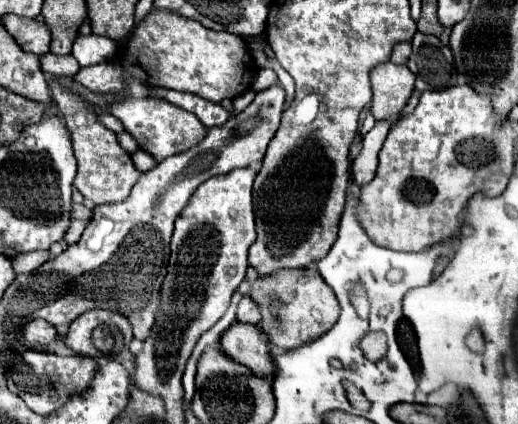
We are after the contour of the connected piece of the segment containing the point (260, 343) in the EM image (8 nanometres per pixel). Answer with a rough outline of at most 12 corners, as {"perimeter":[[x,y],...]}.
{"perimeter":[[234,322],[222,350],[258,376],[274,374],[266,334]]}

